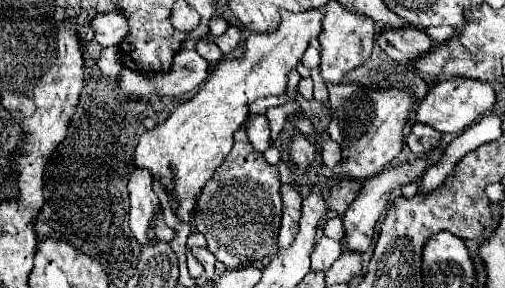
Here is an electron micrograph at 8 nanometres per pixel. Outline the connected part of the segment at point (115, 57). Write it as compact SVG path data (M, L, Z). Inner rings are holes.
M104 48L98 58L98 66L106 76L118 76L124 68L118 48Z

